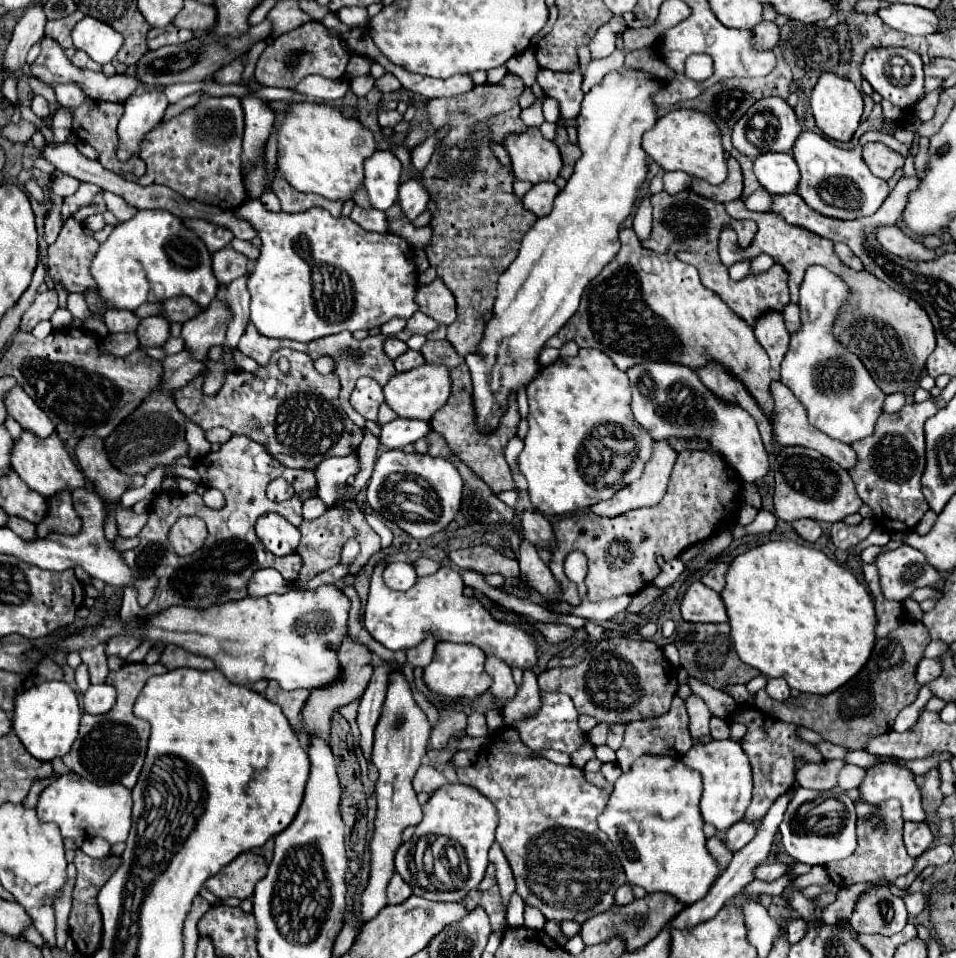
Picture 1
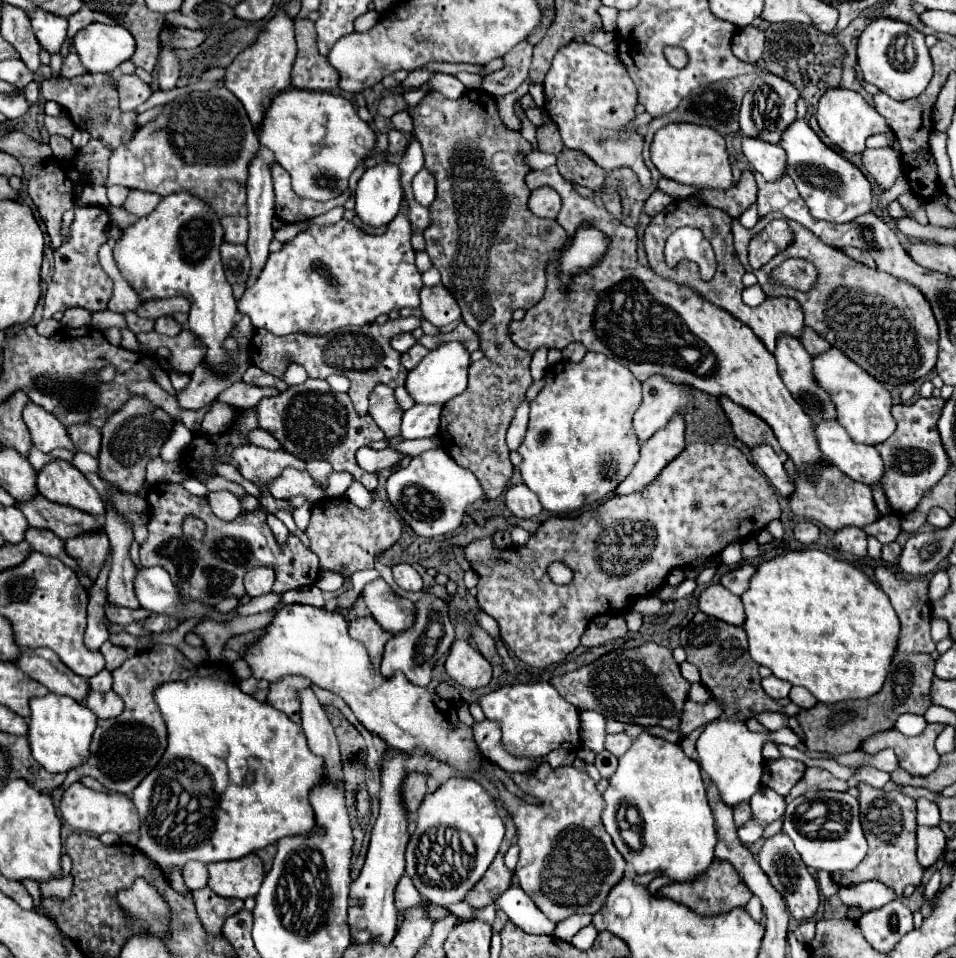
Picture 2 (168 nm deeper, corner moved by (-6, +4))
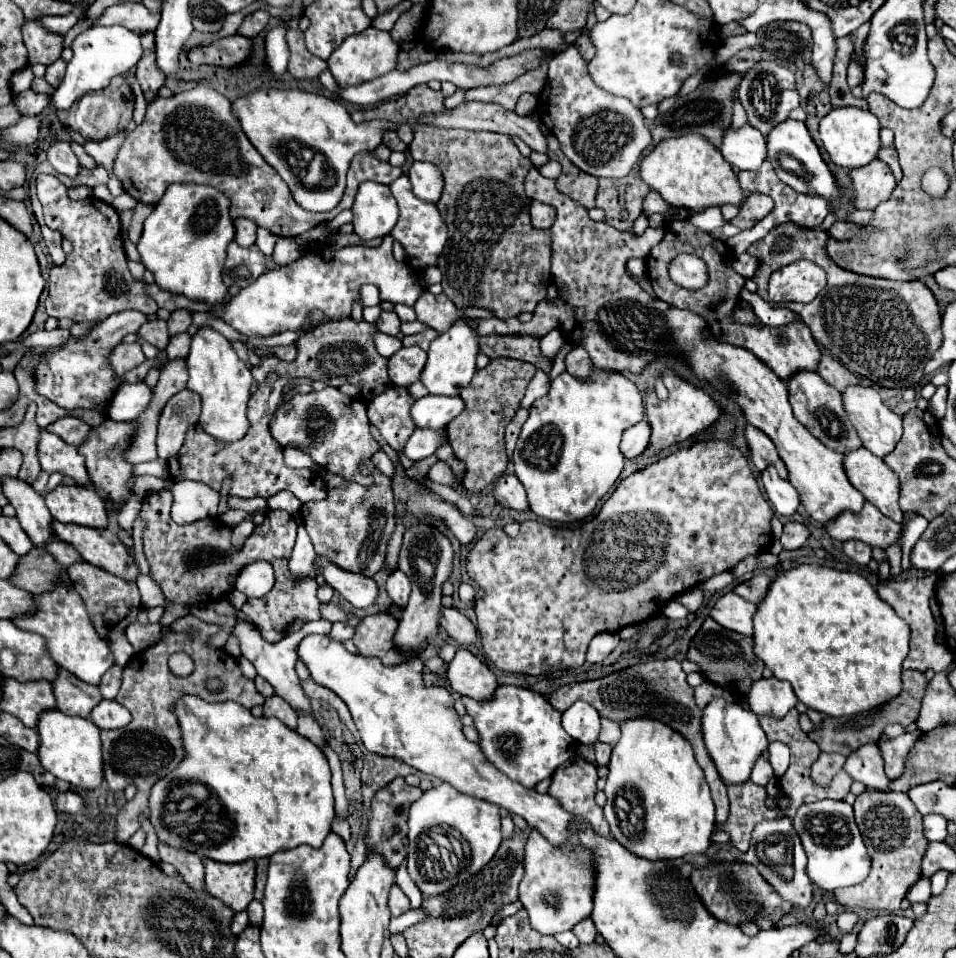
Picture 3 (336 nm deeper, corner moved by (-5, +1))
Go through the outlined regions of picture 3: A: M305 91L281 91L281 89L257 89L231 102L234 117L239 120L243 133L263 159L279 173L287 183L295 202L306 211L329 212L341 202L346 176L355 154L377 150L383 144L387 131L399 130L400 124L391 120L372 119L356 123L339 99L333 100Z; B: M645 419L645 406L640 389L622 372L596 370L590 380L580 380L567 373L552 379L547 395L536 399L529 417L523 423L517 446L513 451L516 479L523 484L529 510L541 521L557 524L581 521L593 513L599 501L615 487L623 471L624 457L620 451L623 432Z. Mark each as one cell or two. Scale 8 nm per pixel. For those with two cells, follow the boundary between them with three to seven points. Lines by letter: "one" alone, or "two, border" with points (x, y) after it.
A: one
B: one

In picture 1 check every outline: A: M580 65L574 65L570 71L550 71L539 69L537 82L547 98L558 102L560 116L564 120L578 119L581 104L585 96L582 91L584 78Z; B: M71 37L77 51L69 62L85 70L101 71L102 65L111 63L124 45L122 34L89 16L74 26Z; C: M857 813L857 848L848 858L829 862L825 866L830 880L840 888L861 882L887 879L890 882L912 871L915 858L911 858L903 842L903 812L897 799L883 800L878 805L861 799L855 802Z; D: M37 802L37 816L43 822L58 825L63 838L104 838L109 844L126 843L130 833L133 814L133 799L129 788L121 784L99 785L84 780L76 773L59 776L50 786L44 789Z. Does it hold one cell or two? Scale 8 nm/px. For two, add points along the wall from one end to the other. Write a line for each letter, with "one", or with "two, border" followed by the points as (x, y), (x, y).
A: one
B: two, border (77, 51), (83, 51), (101, 65)
C: one
D: one

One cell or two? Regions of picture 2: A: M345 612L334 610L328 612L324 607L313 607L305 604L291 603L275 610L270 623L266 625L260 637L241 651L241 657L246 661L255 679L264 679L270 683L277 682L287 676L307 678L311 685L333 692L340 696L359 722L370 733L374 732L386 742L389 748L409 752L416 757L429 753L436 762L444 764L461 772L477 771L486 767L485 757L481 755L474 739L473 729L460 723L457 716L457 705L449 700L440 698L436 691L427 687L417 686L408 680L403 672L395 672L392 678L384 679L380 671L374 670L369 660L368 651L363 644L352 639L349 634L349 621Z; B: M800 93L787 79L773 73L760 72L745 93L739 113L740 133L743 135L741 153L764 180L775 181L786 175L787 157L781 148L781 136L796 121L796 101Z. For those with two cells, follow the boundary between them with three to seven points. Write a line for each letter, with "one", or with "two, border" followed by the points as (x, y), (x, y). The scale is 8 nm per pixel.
A: one
B: two, border (743, 136), (755, 136), (778, 145)

